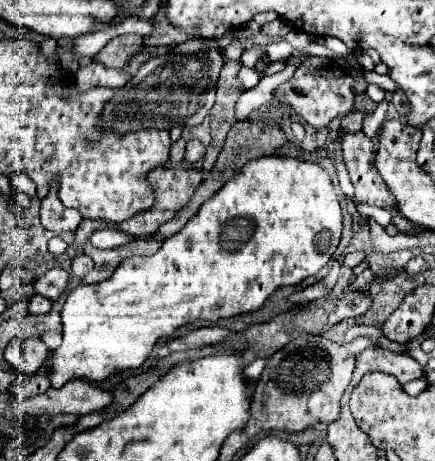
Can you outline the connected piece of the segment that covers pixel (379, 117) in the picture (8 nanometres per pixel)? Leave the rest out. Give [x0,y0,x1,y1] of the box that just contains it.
[362,99,388,137]

